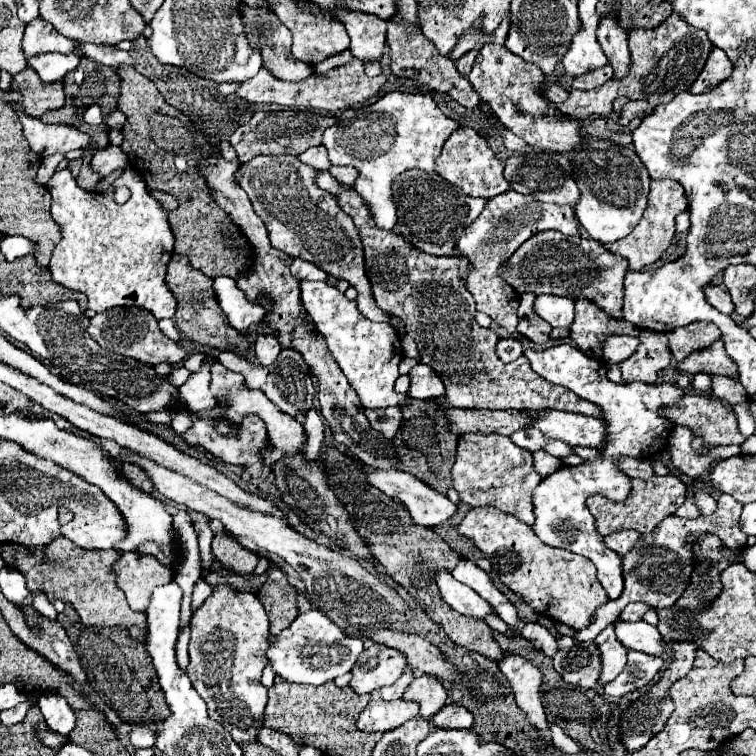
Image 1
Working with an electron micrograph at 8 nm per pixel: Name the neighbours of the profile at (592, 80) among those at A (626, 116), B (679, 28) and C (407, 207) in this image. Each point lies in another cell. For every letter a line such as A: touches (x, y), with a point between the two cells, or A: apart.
A: apart
B: touches (593, 88)
C: apart

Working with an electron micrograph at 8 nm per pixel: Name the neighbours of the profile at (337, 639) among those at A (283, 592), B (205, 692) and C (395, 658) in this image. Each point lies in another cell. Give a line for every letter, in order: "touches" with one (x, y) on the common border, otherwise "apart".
A: touches (288, 626)
B: touches (264, 655)
C: touches (356, 659)

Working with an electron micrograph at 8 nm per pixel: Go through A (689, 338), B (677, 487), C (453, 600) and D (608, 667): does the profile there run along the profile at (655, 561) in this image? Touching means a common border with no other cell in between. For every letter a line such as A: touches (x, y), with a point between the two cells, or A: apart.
A: apart
B: touches (657, 524)
C: apart
D: touches (602, 630)

